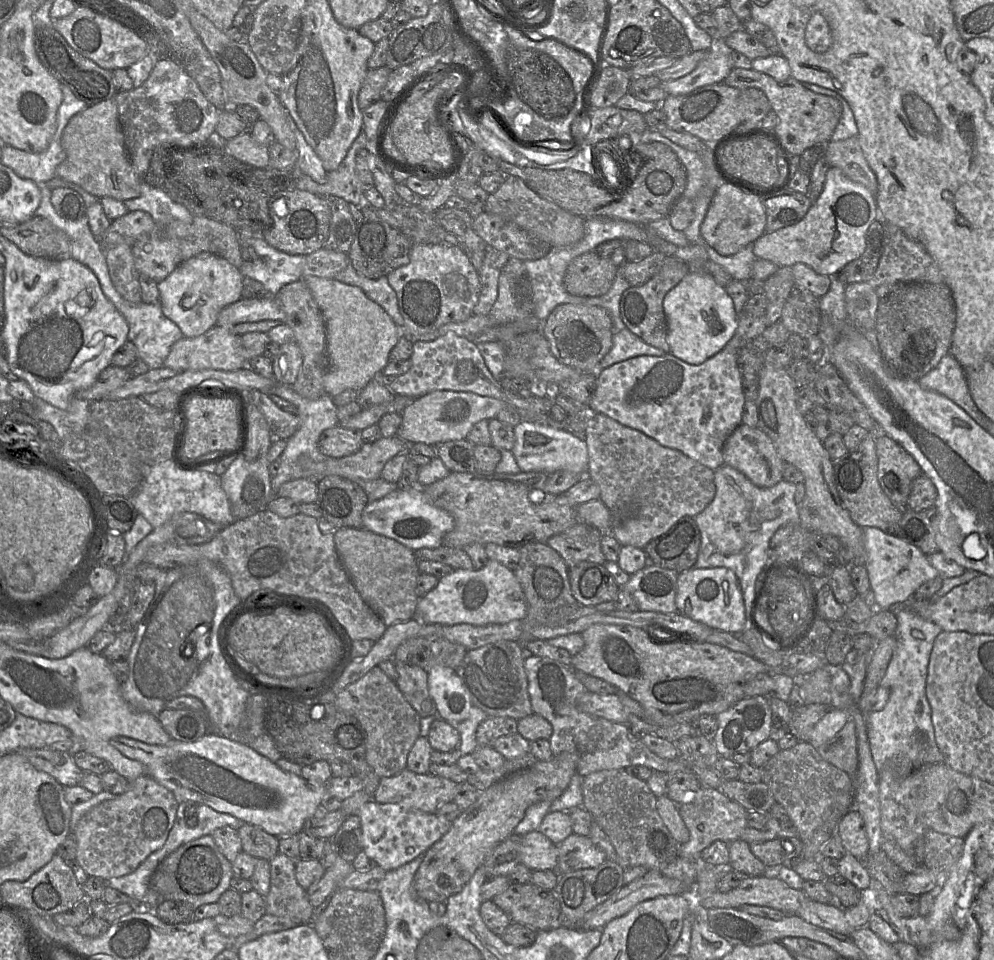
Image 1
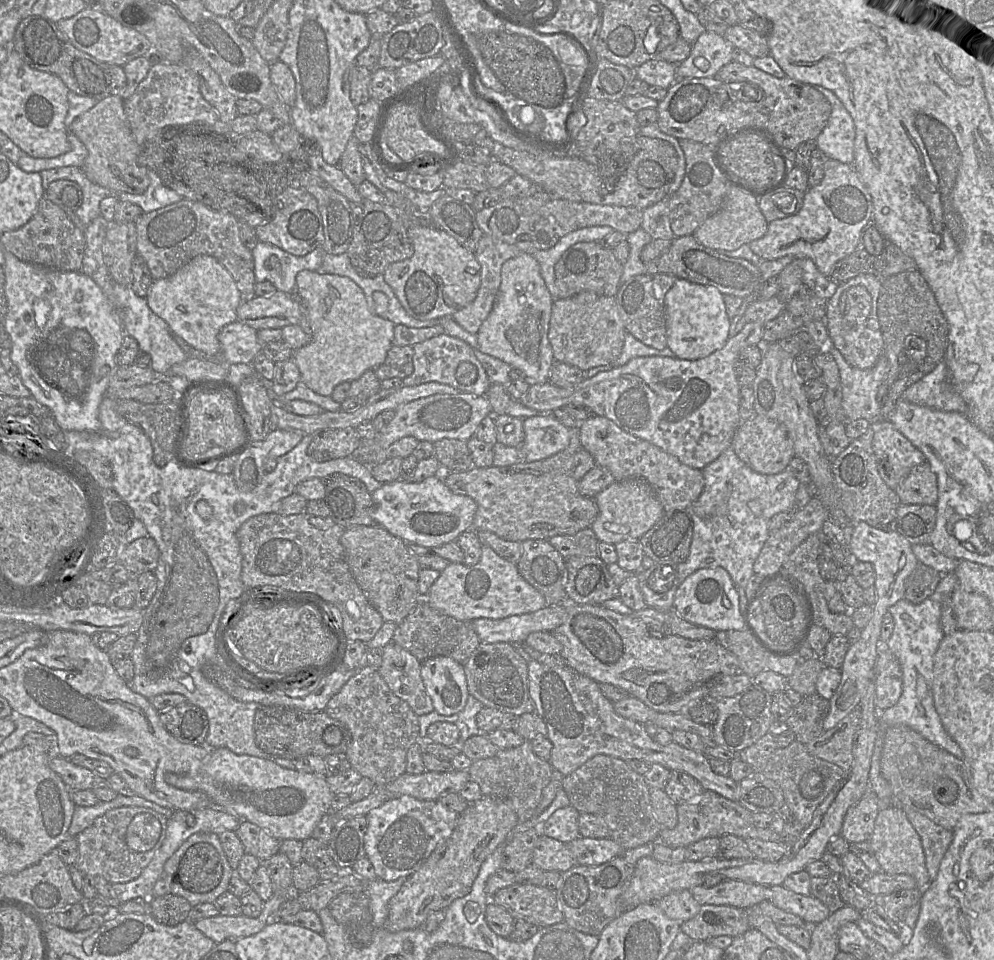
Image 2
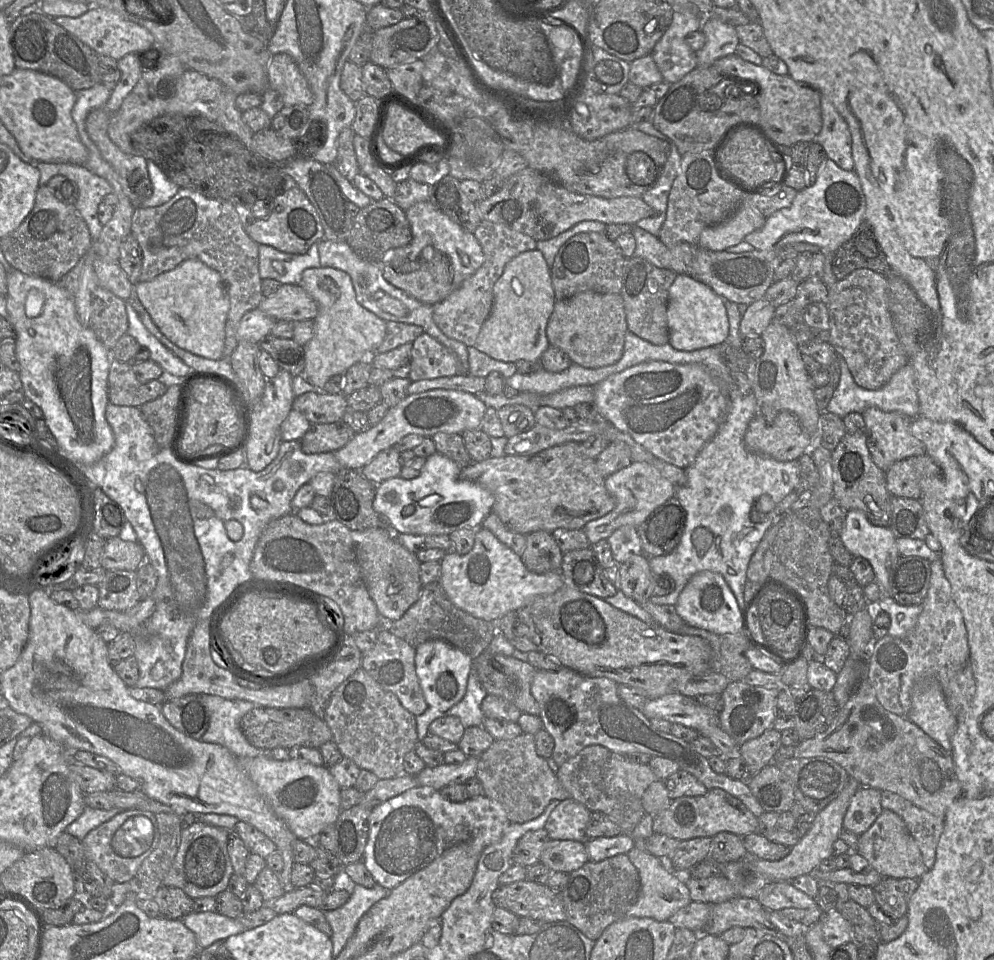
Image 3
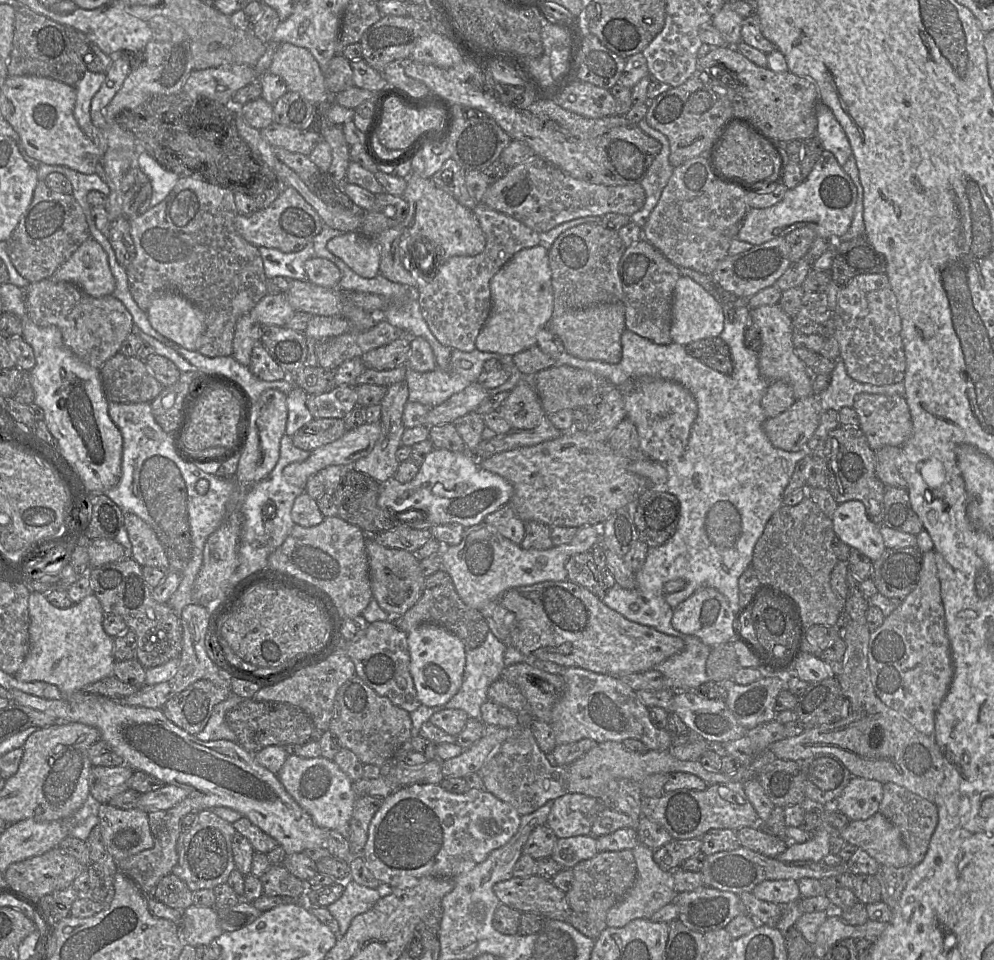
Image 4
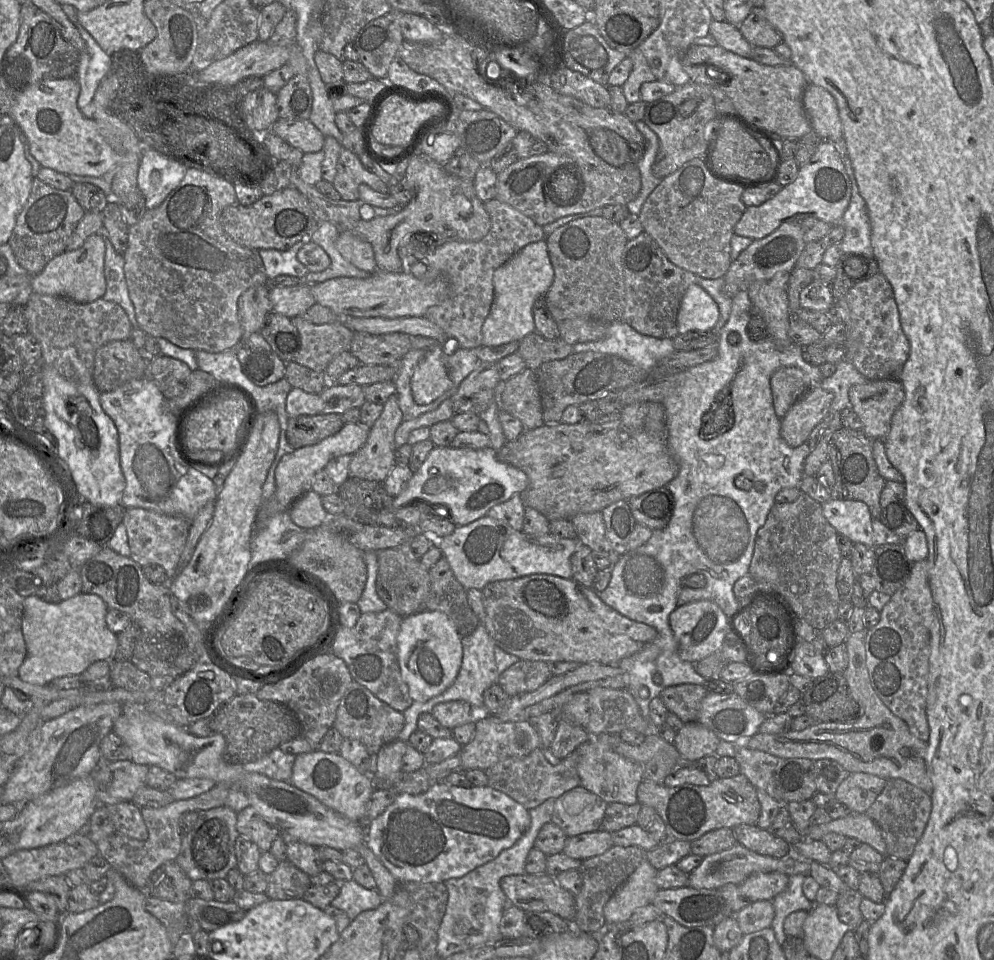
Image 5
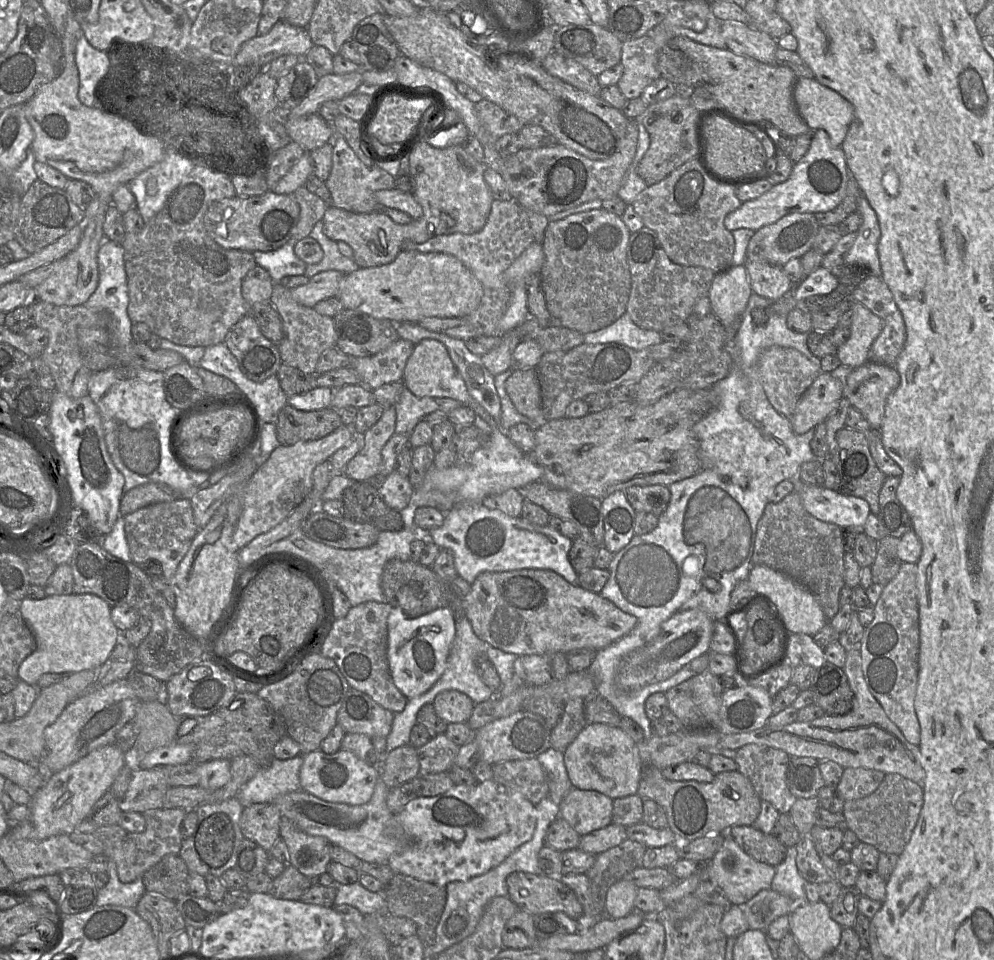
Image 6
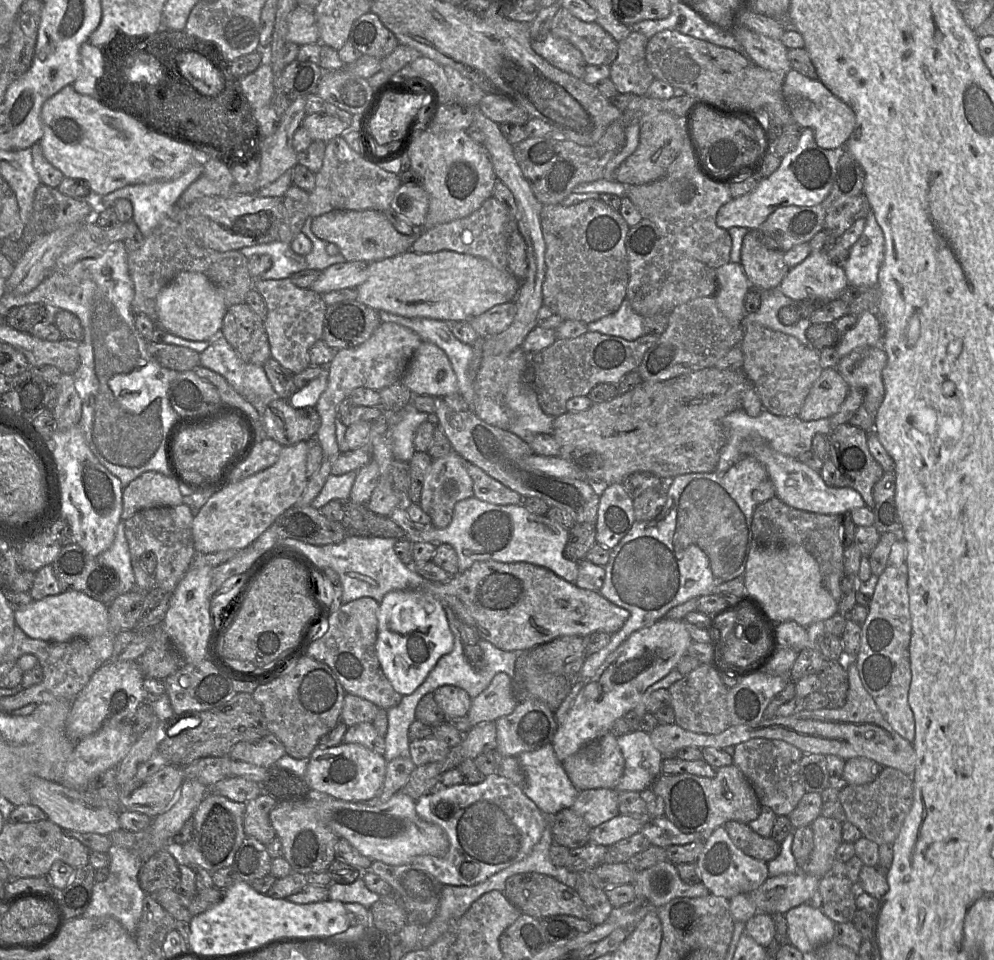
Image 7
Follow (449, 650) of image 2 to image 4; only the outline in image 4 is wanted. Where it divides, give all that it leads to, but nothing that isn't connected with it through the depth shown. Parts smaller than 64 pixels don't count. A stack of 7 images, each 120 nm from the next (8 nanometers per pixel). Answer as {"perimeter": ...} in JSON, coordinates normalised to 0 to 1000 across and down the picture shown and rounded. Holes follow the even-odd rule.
{"perimeter":[[[446,593],[429,602],[427,616],[419,629],[413,632],[407,640],[394,645],[396,651],[411,659],[425,650],[436,650],[447,654],[451,658],[461,664],[468,676],[478,676],[486,671],[490,659],[493,657],[492,652],[483,636],[470,631],[462,622],[452,598]]]}

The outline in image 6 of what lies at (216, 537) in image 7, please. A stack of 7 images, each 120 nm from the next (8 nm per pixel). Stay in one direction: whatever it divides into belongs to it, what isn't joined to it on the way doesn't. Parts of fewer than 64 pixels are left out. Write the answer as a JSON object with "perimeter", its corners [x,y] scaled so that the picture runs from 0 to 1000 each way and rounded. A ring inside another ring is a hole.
{"perimeter":[[[343,443],[329,454],[293,465],[281,464],[244,507],[244,531],[237,547],[234,563],[244,571],[257,559],[282,546],[314,510],[314,494],[318,485],[330,480],[341,468],[358,454],[353,444]]]}

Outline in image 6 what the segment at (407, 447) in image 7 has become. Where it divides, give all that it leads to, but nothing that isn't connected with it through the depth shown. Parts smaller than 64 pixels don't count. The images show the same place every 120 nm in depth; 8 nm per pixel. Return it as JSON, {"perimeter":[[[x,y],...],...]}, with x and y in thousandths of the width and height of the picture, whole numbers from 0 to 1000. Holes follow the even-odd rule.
{"perimeter":[[[406,403],[397,420],[397,451],[412,453],[422,439],[440,427],[441,421],[437,415],[422,415]]]}

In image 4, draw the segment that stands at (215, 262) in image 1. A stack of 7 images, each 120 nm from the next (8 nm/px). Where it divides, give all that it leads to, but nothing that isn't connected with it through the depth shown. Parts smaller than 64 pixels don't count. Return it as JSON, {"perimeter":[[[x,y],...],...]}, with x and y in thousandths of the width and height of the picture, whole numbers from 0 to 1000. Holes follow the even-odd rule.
{"perimeter":[[[166,305],[153,314],[147,325],[153,342],[164,351],[190,366],[198,366],[197,356],[205,346],[206,330],[200,321],[177,305]]]}

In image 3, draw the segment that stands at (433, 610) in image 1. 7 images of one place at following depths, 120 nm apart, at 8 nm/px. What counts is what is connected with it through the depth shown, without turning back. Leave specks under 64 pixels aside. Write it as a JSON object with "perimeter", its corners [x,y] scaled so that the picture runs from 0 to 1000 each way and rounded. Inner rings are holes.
{"perimeter":[[[486,549],[479,551],[477,569],[471,576],[449,575],[441,606],[459,632],[496,649],[537,622],[556,619],[567,610],[564,596],[538,598],[532,595],[522,578]]]}

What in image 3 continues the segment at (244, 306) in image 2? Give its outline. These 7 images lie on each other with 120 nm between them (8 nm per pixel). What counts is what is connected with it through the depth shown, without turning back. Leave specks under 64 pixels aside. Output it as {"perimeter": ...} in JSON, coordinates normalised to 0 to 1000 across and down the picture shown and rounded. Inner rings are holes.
{"perimeter":[[[283,297],[272,309],[261,316],[260,322],[277,334],[301,335],[316,333],[320,326],[318,315],[302,297]]]}

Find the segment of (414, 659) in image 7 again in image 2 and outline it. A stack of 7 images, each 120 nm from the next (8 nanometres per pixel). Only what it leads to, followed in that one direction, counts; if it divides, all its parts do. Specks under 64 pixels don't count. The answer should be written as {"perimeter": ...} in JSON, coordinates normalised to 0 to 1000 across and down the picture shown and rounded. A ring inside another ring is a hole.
{"perimeter":[[[448,683],[433,685],[424,692],[424,705],[439,742],[452,746],[467,739],[472,721],[465,692]]]}

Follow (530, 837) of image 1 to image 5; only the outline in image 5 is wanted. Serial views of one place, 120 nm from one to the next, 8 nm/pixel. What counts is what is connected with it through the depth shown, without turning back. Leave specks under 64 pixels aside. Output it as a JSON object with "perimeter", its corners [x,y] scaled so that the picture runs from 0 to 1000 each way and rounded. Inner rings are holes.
{"perimeter":[[[603,864],[602,866],[570,872],[566,889],[587,897],[605,891],[617,881],[616,869]]]}

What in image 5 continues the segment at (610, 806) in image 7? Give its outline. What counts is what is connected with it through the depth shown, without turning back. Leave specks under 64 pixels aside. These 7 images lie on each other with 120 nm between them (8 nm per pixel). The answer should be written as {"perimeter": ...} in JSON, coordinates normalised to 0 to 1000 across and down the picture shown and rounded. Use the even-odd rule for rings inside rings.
{"perimeter":[[[581,819],[559,832],[554,856],[563,861],[570,872],[602,866],[611,840],[612,838],[603,829],[586,819]]]}

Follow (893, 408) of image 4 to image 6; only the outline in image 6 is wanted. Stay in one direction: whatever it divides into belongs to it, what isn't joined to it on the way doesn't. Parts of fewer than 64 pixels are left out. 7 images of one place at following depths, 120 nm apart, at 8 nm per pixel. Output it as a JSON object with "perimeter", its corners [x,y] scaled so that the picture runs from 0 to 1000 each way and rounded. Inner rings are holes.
{"perimeter":[[[872,377],[859,383],[850,399],[850,414],[872,438],[876,447],[885,448],[890,431],[890,422],[894,411],[902,405],[905,392],[900,382]]]}

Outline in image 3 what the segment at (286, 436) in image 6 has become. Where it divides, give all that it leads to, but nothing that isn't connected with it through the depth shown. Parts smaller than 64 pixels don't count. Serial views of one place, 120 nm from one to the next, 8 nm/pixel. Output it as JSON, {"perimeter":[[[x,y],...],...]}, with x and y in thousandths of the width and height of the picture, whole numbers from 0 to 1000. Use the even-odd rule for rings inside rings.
{"perimeter":[[[347,438],[313,442],[302,458],[303,468],[306,473],[337,471],[346,466],[356,453],[357,450]]]}

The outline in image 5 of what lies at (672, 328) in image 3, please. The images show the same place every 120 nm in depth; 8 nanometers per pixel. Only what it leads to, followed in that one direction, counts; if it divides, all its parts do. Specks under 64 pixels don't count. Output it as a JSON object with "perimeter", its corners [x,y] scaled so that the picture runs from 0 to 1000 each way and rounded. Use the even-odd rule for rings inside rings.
{"perimeter":[[[695,296],[684,316],[681,328],[682,347],[715,345],[723,332],[718,311],[702,296]]]}

